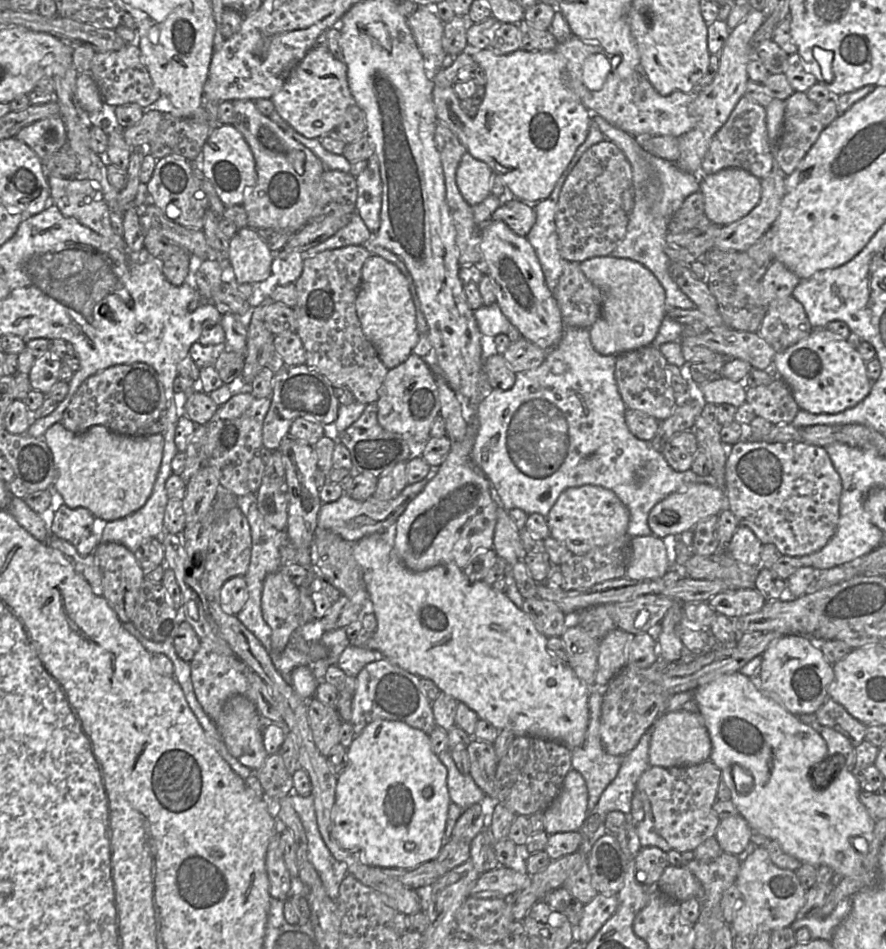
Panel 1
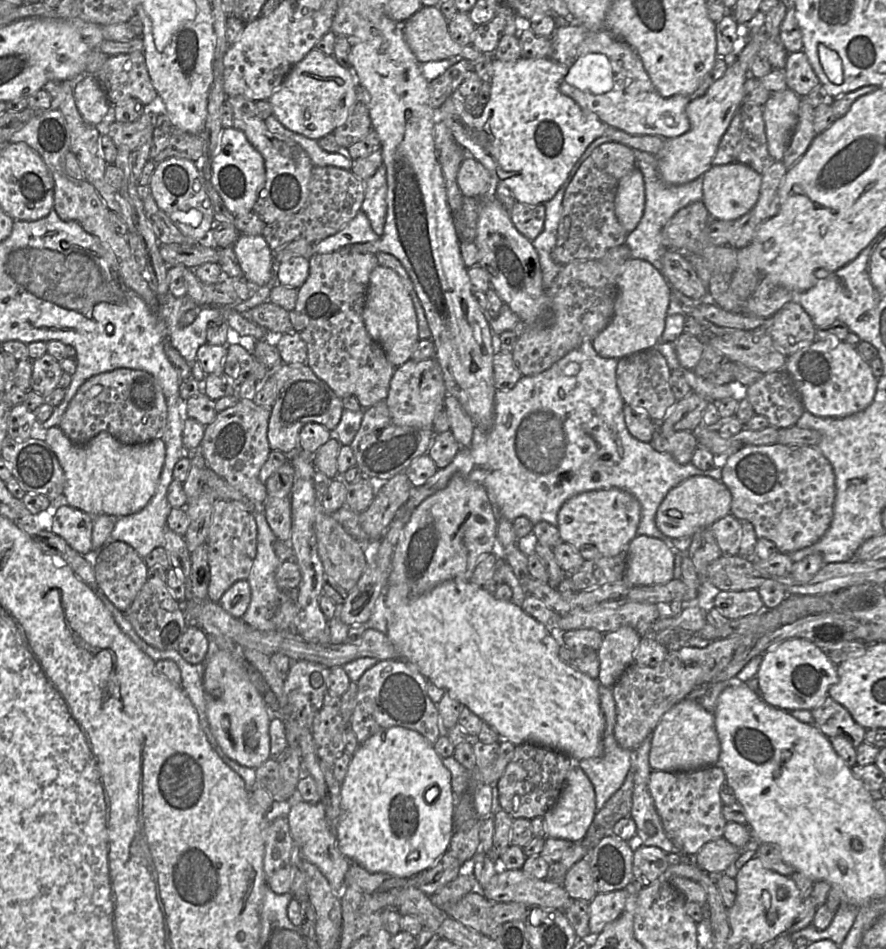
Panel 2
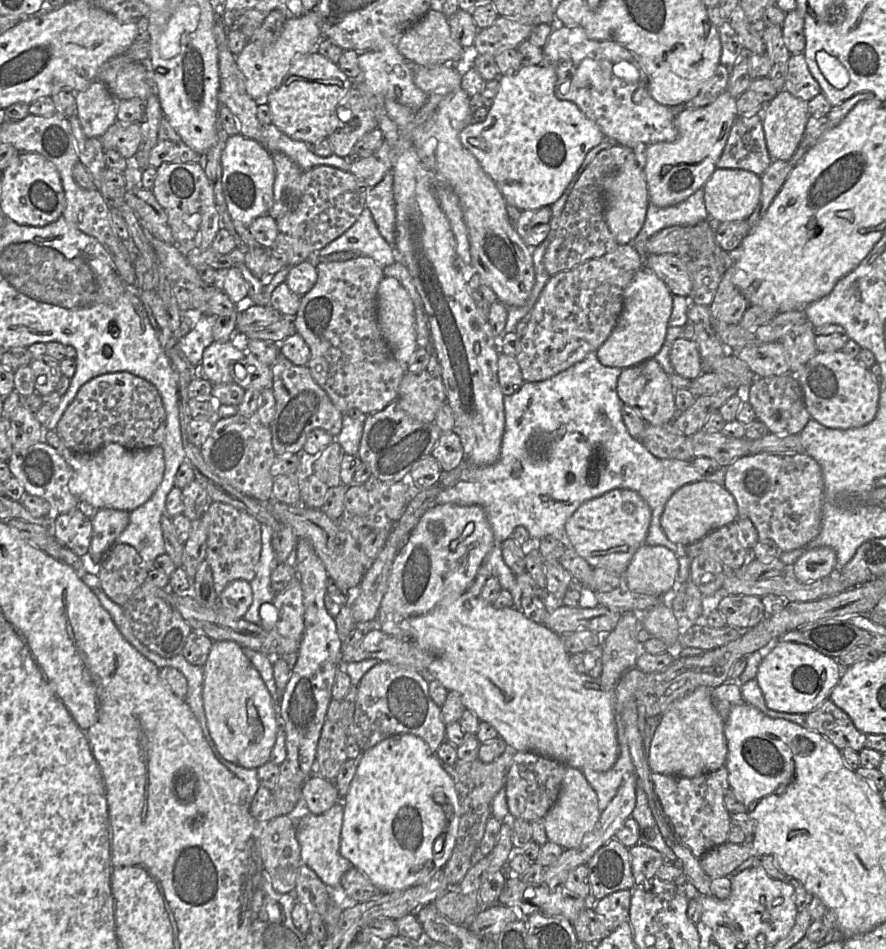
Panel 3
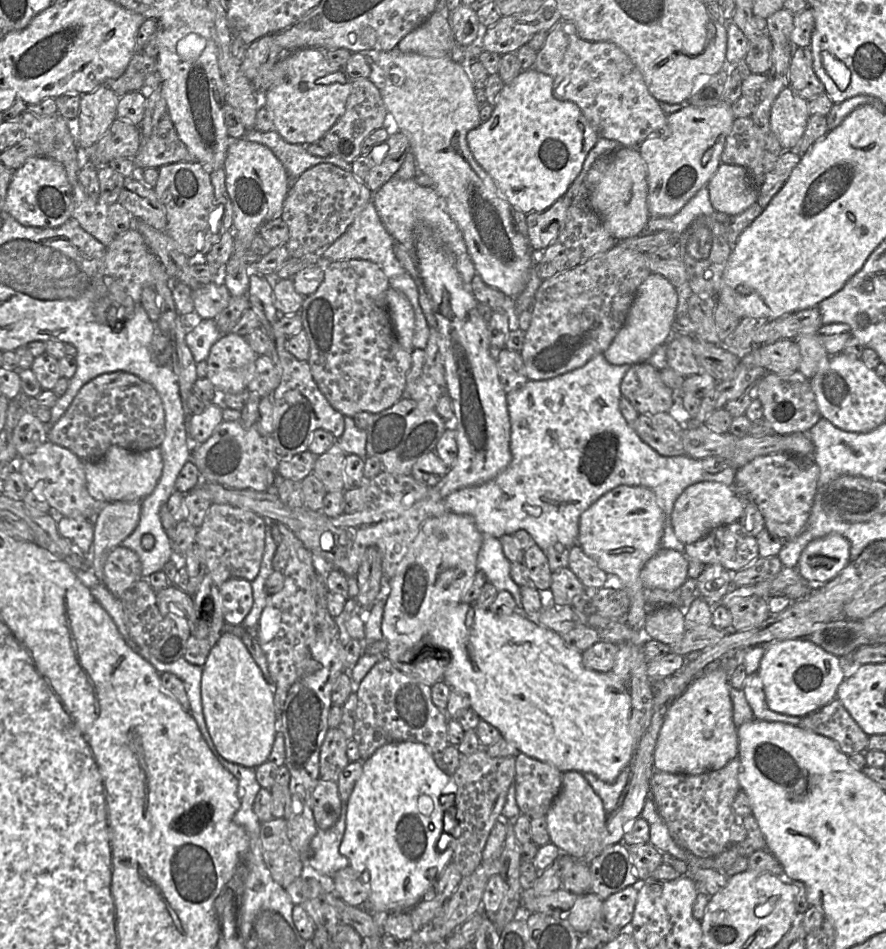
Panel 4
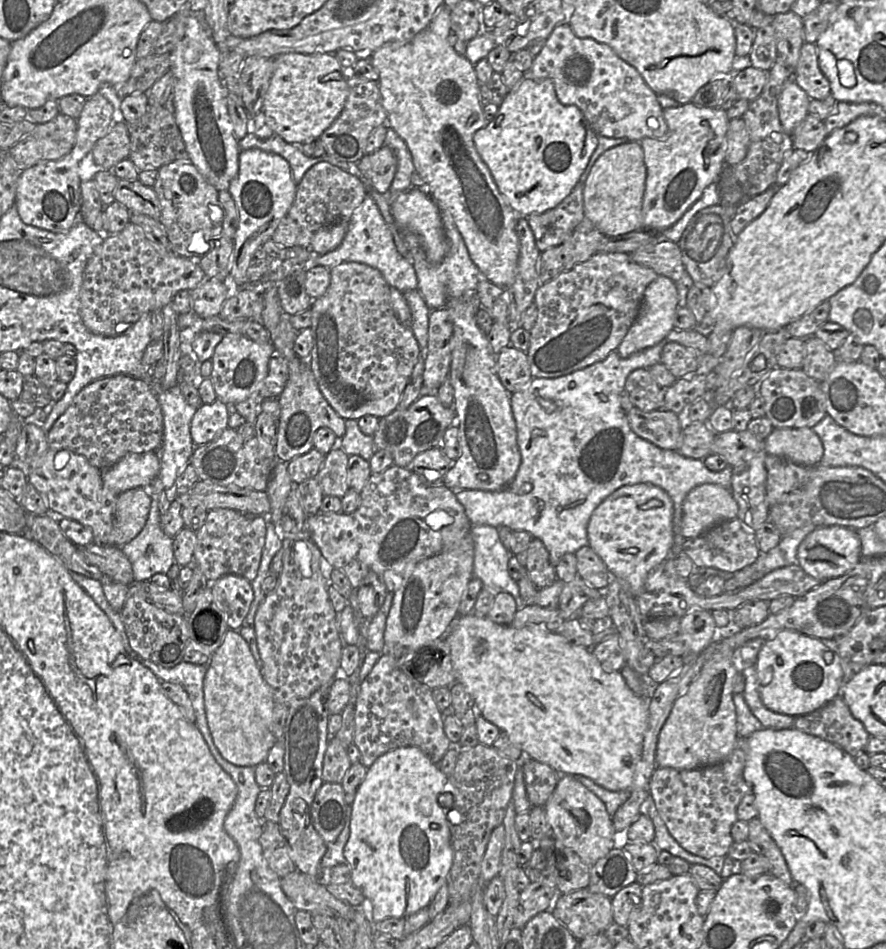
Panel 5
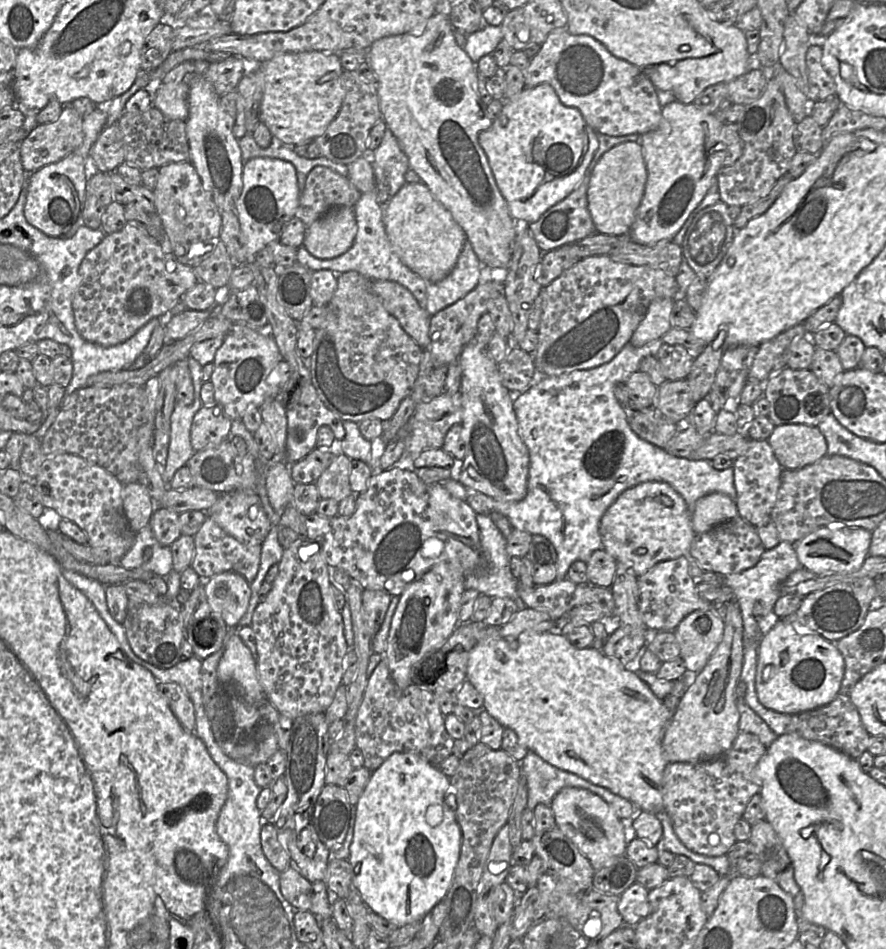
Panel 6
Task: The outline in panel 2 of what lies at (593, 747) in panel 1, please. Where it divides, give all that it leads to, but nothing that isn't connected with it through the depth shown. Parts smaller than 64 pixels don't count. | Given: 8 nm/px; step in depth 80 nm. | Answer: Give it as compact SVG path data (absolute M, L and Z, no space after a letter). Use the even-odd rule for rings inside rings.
M600 686L599 701L605 718L605 730L603 736L604 752L600 757L583 759L576 763L584 771L594 787L597 812L603 808L610 797L622 786L627 773L631 768L632 754L632 751L620 747L614 736L616 707L612 689Z

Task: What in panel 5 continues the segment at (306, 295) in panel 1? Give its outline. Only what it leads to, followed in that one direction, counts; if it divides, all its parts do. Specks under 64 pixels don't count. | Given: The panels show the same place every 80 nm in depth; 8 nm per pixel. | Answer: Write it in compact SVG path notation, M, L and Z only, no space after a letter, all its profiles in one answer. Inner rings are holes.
M345 262L331 268L330 275L331 281L327 291L321 297L313 299L310 307L312 315L312 323L310 328L313 333L313 348L310 354L311 370L314 374L322 395L329 403L329 405L343 419L358 420L365 415L372 415L378 418L382 418L384 416L387 416L397 408L404 389L410 380L413 368L420 356L421 350L419 344L417 343L411 328L402 325L396 318L390 303L390 286L377 269L362 263Z

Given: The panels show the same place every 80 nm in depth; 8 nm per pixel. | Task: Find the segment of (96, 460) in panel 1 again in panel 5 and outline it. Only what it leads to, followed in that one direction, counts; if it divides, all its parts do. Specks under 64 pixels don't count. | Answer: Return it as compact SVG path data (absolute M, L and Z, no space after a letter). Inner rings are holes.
M158 451L130 453L101 471L104 486L118 495L133 488L147 488L160 472L160 455Z

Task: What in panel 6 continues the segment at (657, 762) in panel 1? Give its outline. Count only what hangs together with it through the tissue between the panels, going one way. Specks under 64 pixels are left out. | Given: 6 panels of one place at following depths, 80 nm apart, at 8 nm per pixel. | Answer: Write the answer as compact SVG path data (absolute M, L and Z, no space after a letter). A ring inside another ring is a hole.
M735 601L726 605L728 612L721 642L703 670L691 676L688 688L666 727L662 750L668 763L698 763L713 760L731 748L739 733L735 687L740 680L743 664L743 620Z

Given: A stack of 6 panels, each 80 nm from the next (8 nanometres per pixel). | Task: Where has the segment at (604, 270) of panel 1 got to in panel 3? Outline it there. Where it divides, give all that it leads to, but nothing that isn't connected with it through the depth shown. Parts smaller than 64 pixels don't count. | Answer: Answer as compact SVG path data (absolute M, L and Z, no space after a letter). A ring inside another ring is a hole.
M644 264L624 290L617 322L596 351L599 361L605 366L624 369L653 358L665 342L672 303L672 293L667 285Z

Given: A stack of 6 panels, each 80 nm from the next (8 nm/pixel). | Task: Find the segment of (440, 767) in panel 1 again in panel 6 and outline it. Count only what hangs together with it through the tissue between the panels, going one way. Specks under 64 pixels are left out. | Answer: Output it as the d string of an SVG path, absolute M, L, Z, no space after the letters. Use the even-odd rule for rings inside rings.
M394 752L379 768L371 773L370 779L355 805L356 818L348 858L348 862L352 867L352 884L359 891L362 900L370 911L398 927L421 921L435 905L445 898L451 885L460 856L462 835L455 811L444 801L444 797L449 791L451 791L449 778L441 773L435 765L428 763L419 755L411 752Z

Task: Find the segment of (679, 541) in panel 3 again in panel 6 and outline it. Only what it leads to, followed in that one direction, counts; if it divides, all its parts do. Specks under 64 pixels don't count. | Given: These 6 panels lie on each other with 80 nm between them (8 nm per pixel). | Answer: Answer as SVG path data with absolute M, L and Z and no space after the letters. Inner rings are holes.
M714 492L696 501L691 513L691 523L695 534L705 533L717 525L738 516L738 508L729 496Z

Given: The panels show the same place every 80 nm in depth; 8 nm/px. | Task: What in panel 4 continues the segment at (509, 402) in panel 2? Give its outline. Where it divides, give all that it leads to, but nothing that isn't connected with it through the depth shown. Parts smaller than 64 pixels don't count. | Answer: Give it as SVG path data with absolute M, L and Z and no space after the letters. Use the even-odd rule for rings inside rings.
M597 354L591 358L585 365L559 375L557 377L547 379L547 380L528 380L522 387L517 390L507 394L507 406L510 418L510 451L512 459L508 467L499 473L495 478L484 482L479 485L469 486L457 491L454 491L444 498L446 506L454 513L461 515L468 515L473 518L476 527L482 534L489 534L495 538L502 537L505 534L513 535L519 529L526 530L532 537L533 543L538 545L543 551L547 548L560 543L570 549L572 546L577 544L578 532L579 532L579 519L581 514L588 509L595 501L597 501L601 496L609 492L610 490L620 486L641 486L650 489L656 496L657 503L659 507L664 512L664 530L663 536L660 541L661 548L675 550L677 552L683 553L685 544L678 540L675 536L672 527L672 510L675 501L680 496L680 494L690 485L697 482L710 481L710 482L721 482L728 487L733 487L735 483L735 472L736 468L732 466L727 466L722 471L711 474L706 472L700 463L700 460L691 458L686 455L662 456L653 450L649 445L647 445L638 434L635 432L634 428L630 426L620 411L620 399L621 391L620 385L625 373L629 370L632 365L613 365L610 364L604 357L603 354Z

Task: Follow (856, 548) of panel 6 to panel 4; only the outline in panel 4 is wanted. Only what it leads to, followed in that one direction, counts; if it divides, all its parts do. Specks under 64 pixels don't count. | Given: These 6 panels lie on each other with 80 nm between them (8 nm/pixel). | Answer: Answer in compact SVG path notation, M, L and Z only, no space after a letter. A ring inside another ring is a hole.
M836 533L810 542L801 552L796 566L810 584L823 584L836 577L850 562L850 543Z

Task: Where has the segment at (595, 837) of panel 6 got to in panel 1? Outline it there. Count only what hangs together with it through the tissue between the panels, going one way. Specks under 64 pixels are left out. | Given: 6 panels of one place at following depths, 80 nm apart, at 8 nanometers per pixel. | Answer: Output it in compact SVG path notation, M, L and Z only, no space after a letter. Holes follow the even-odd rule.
M571 769L554 801L543 812L548 835L579 831L587 818L588 790L580 772Z

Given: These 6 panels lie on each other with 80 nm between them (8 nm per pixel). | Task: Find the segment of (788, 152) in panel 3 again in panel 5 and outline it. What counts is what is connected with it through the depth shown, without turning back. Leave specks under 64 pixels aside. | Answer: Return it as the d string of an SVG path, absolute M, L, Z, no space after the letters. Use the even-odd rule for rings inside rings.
M791 77L778 100L779 118L784 130L793 135L809 114L810 97Z

